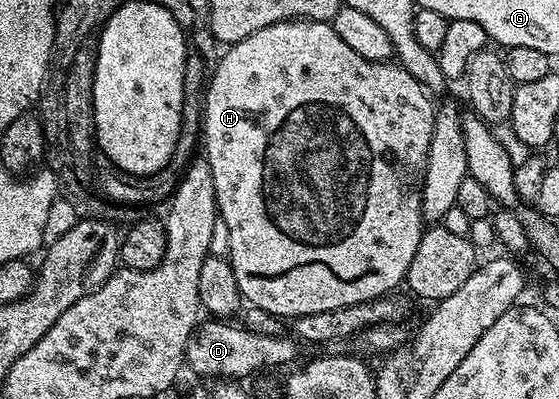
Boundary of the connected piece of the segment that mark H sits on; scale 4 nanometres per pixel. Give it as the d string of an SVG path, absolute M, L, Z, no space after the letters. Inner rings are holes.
M288 19L285 23L266 25L266 29L250 33L250 37L231 44L225 51L228 52L221 57L216 72L213 75L211 72L210 82L202 95L202 151L214 177L218 218L226 223L230 233L227 260L232 264L241 296L270 314L295 317L371 303L395 292L392 290L407 280L410 261L414 261L414 249L418 249L418 241L426 230L420 208L420 190L437 113L437 108L428 100L429 92L395 61L371 63L366 57L358 57L358 53L334 33L331 22Z

